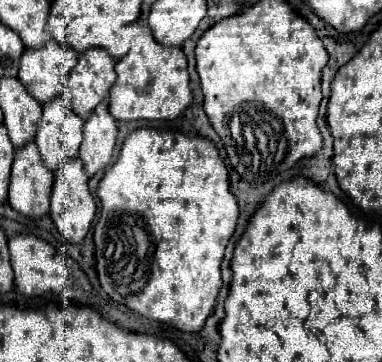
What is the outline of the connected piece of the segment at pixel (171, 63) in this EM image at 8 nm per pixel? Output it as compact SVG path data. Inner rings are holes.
M140 22L124 26L120 30L120 38L122 38L122 46L126 50L124 52L126 56L116 62L118 80L116 80L116 84L112 86L112 92L110 92L110 106L108 106L110 114L116 120L122 120L122 122L132 122L132 120L176 120L176 118L180 118L184 114L184 110L192 104L192 90L190 90L190 80L188 80L188 70L186 70L186 56L184 56L182 48L158 44L154 40L150 28L146 24L140 24Z

